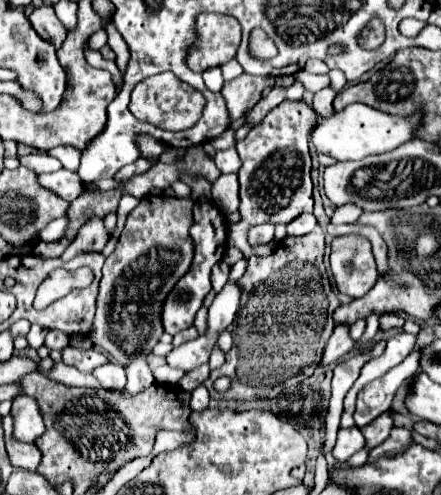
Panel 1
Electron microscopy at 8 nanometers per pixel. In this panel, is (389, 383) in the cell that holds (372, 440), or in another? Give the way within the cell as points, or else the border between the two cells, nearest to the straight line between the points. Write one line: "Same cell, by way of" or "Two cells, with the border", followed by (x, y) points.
Two cells, with the border (362, 429), (362, 426), (370, 424), (370, 422), (372, 422), (372, 420), (375, 420), (378, 416), (380, 416), (382, 412), (391, 409)

